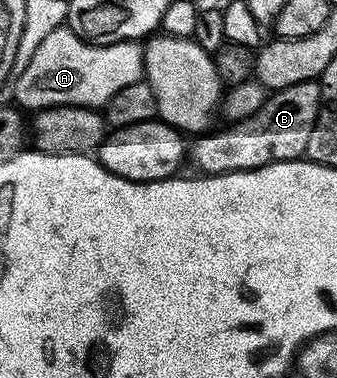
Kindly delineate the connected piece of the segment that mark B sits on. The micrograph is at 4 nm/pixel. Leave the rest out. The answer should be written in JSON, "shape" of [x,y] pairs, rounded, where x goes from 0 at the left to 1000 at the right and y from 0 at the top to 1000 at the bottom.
{"shape":[[[938,212],[798,246],[777,286],[766,286],[754,307],[668,331],[668,344],[632,341],[591,357],[573,373],[582,376],[573,386],[567,378],[564,429],[593,447],[585,452],[596,463],[614,466],[763,450],[816,429],[899,421],[908,381],[920,381],[920,349],[932,349],[932,328],[944,317],[947,283],[950,220]]]}

